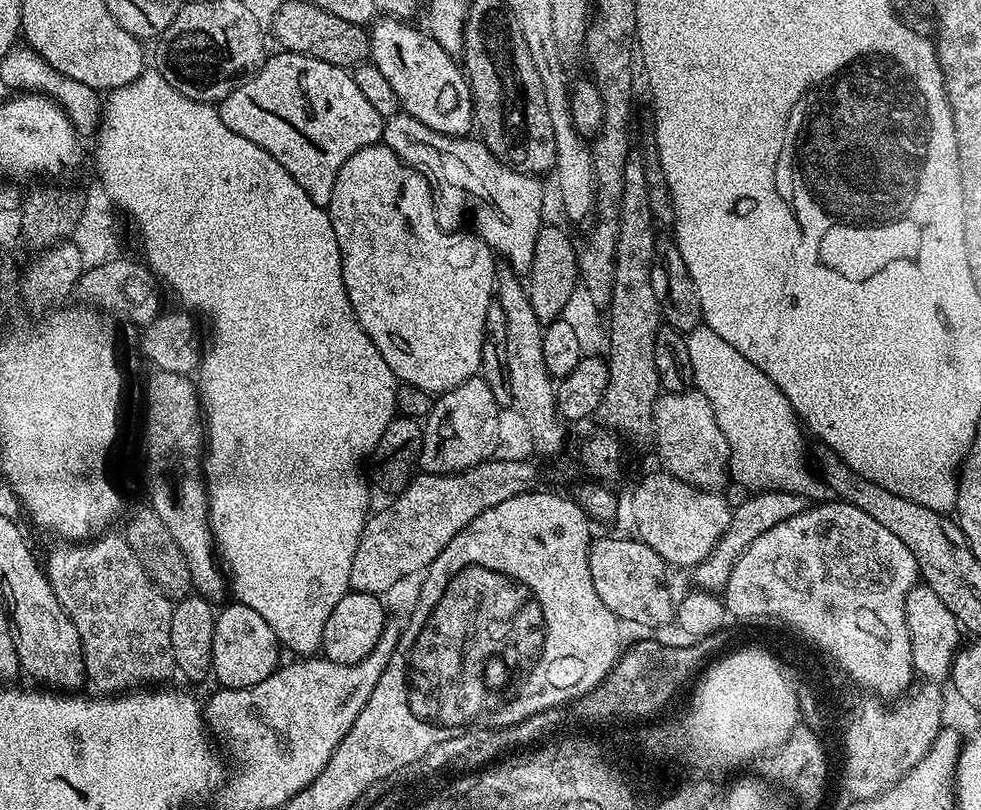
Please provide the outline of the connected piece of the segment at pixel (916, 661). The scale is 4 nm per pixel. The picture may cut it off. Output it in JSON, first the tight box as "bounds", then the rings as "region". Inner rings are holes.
{"bounds":[904,582,962,682],"region":[[[918,582],[906,594],[904,603],[906,614],[906,626],[910,634],[910,654],[912,655],[912,666],[917,677],[928,682],[943,682],[949,679],[949,672],[955,660],[957,652],[962,647],[962,629],[956,623],[954,614],[942,606],[942,598],[930,590],[923,582]]]}

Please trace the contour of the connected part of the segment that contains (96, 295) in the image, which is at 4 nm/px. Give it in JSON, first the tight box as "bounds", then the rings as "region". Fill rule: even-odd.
{"bounds":[76,256,161,326],"region":[[[117,256],[102,266],[86,271],[76,285],[77,297],[90,303],[87,305],[99,308],[107,315],[116,314],[120,319],[129,320],[137,326],[149,324],[161,315],[160,292],[161,285],[147,265],[138,260],[126,260],[124,256]]]}

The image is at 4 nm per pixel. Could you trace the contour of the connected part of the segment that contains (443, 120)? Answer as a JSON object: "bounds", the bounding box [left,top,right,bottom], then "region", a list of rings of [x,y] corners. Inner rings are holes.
{"bounds":[370,18,474,137],"region":[[[381,18],[370,28],[370,60],[382,70],[390,81],[394,94],[398,94],[401,109],[418,118],[422,126],[438,130],[438,134],[467,137],[474,128],[472,88],[467,75],[453,53],[442,50],[427,31],[411,28],[411,23],[400,18]]]}

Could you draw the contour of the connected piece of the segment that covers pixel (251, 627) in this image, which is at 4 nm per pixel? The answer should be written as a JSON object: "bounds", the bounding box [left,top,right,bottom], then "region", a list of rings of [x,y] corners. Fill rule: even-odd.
{"bounds":[210,603,282,688],"region":[[[225,603],[223,605],[225,608],[215,613],[216,625],[210,672],[213,677],[216,675],[215,683],[226,688],[258,686],[258,682],[270,678],[270,674],[276,671],[281,663],[282,645],[274,630],[270,630],[266,618],[262,618],[262,614],[250,610],[248,604],[231,603]]]}

